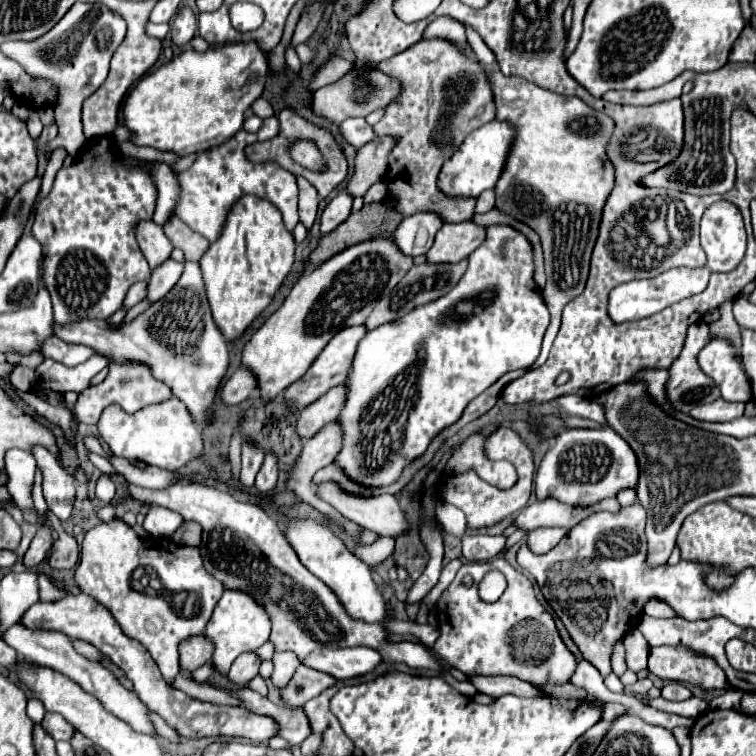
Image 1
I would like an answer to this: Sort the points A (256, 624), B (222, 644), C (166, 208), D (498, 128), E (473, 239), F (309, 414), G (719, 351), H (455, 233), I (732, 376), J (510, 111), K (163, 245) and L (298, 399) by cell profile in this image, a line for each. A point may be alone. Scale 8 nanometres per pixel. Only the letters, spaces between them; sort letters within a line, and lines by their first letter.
A B
C
D
E H
F
G I
J
K
L

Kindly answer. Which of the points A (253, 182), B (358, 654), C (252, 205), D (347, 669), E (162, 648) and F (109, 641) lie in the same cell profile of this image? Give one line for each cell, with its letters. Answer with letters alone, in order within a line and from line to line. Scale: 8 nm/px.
A
B D
C
E
F

